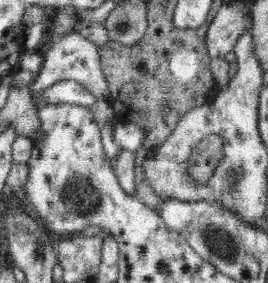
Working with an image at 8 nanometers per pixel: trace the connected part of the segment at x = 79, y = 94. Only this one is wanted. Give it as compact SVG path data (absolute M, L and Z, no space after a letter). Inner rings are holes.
M62 79L47 88L40 96L40 102L35 108L47 105L48 103L68 103L91 107L97 98L82 83L75 80Z

